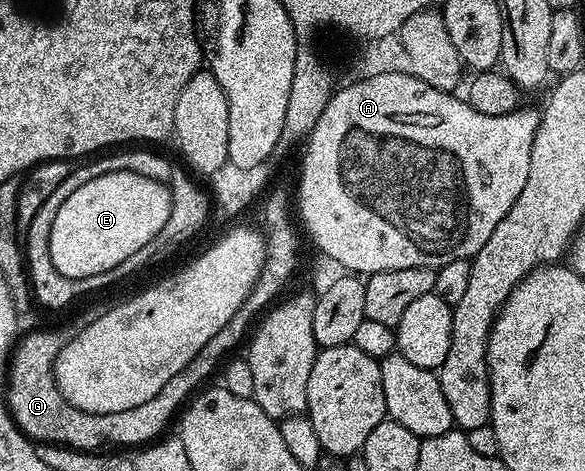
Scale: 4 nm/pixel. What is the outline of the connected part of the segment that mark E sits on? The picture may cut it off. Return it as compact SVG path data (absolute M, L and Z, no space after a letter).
M128 171L106 172L104 176L95 177L86 185L81 185L63 202L54 221L48 226L48 259L54 261L54 269L62 277L71 279L92 279L98 273L114 269L126 257L138 253L166 225L172 215L172 192L165 184L156 179L144 177Z

